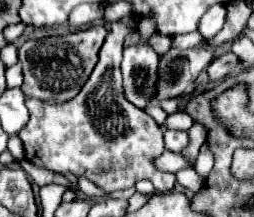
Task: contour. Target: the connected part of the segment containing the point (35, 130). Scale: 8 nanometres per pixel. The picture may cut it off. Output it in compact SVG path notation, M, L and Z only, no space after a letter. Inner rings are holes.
M115 21L111 25L99 51L99 61L77 97L57 105L27 99L31 119L19 131L19 137L25 147L25 157L37 167L87 177L107 193L133 187L141 179L149 179L155 191L165 193L175 187L175 175L155 167L155 159L165 151L163 131L153 117L125 99L121 87L119 63L127 33L129 29L123 23Z

